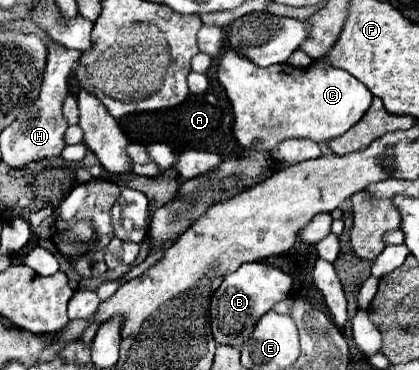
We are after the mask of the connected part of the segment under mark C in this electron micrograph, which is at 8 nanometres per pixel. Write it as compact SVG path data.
M201 25L197 43L201 53L217 61L217 79L225 87L235 115L233 131L245 149L251 147L255 139L261 141L263 149L275 149L289 137L307 137L325 143L349 131L371 105L371 91L329 61L319 59L305 69L287 63L259 67L237 49L227 47L225 29L217 25Z

